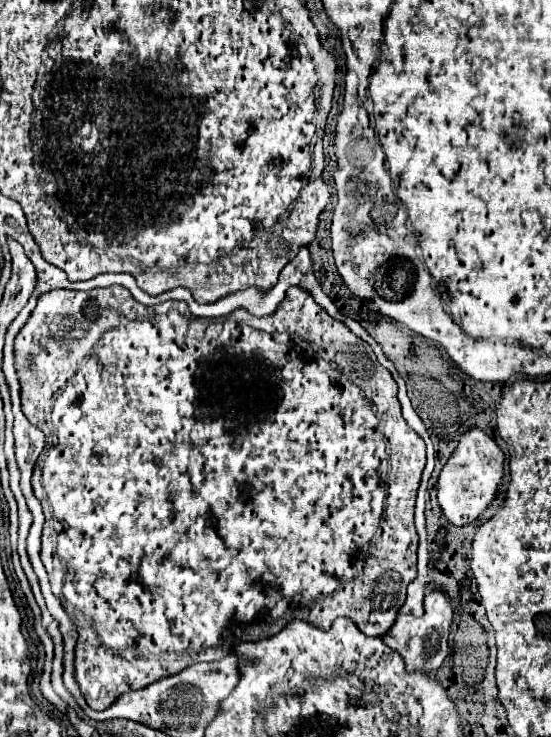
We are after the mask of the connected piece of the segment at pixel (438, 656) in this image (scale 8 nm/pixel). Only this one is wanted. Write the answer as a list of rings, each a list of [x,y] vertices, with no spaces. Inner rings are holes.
[[[432,587],[426,593],[424,609],[426,611],[422,617],[400,615],[400,619],[396,619],[394,627],[390,629],[388,637],[384,639],[384,643],[388,647],[392,647],[398,655],[402,655],[402,659],[406,663],[406,673],[422,671],[424,675],[428,675],[430,671],[440,669],[442,661],[448,655],[448,633],[450,633],[450,625],[454,619],[454,611],[452,611],[452,599],[446,593],[446,589],[444,587]]]

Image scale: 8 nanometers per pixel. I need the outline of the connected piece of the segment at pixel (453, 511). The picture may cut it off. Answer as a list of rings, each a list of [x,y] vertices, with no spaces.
[[[470,427],[458,441],[448,463],[438,477],[438,503],[452,525],[468,525],[476,521],[494,499],[504,469],[504,453],[498,443],[480,427]]]

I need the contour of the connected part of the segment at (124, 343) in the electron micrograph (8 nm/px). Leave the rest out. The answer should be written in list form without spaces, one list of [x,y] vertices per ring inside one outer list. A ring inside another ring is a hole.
[[[120,285],[92,291],[58,289],[42,293],[28,323],[20,329],[14,341],[14,353],[26,353],[30,359],[44,355],[54,369],[62,367],[62,359],[78,359],[78,355],[86,355],[86,351],[92,355],[86,359],[86,367],[78,365],[78,375],[90,375],[90,371],[98,367],[98,371],[94,371],[94,379],[98,379],[98,383],[94,383],[94,387],[98,387],[98,395],[90,391],[90,395],[82,395],[78,403],[74,403],[74,395],[58,395],[54,419],[50,417],[36,423],[46,435],[46,447],[36,461],[32,487],[44,507],[44,533],[50,533],[48,537],[42,537],[40,555],[44,567],[52,573],[52,593],[60,599],[60,603],[64,601],[62,605],[76,629],[80,629],[80,619],[90,619],[102,641],[124,641],[124,651],[138,651],[138,655],[170,655],[170,651],[174,651],[174,655],[194,655],[194,651],[224,651],[224,655],[230,655],[240,641],[272,637],[290,621],[304,621],[306,617],[308,623],[326,631],[326,625],[332,625],[326,623],[326,619],[330,619],[326,617],[326,607],[310,605],[330,599],[334,591],[342,591],[342,587],[350,587],[350,583],[358,583],[356,573],[362,569],[362,561],[368,559],[374,539],[382,533],[388,491],[396,491],[402,497],[416,497],[416,493],[398,489],[396,477],[388,485],[388,475],[396,469],[402,473],[418,471],[418,459],[424,447],[422,437],[412,431],[408,423],[384,423],[384,437],[380,419],[362,391],[328,361],[304,355],[294,345],[290,333],[266,333],[254,329],[230,317],[232,313],[222,319],[202,319],[190,315],[184,301],[168,301],[154,307],[142,305],[142,309],[134,309],[130,303],[136,301],[130,297],[132,295],[128,295],[128,291]],[[106,363],[114,363],[114,379],[110,379]],[[122,375],[126,375],[126,387],[134,387],[134,395],[138,395],[138,399],[130,399],[130,391],[122,391]],[[238,379],[244,379],[254,389],[254,399],[262,399],[262,407],[250,407],[250,403],[238,395]],[[54,541],[58,543],[58,561],[54,561]]]

